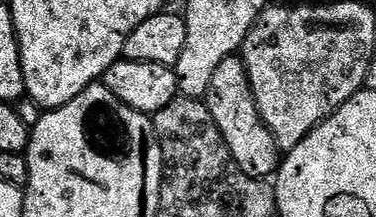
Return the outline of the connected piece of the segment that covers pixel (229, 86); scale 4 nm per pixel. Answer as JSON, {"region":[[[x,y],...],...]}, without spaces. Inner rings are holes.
{"region":[[[236,56],[224,60],[218,66],[217,73],[209,84],[205,101],[237,168],[241,168],[245,176],[270,179],[278,171],[281,151],[257,108],[242,57]]]}

